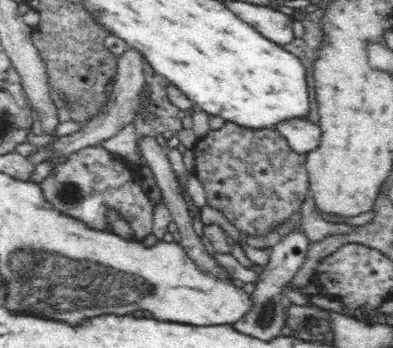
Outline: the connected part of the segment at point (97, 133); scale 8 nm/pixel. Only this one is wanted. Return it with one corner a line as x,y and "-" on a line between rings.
129,48
127,53
123,53
119,59
116,59
118,64
117,74
114,75
110,89
110,100
104,109
103,116
93,117
92,121
86,123
83,131
77,131
72,135
60,137
53,143
45,147
37,147
33,153
25,155
29,162
37,165
45,161
50,161
57,157
69,157
73,152
87,147
87,145
99,145
105,139
111,139
118,135
127,125
133,124
135,116
141,111
141,93
143,93
143,85
146,84
143,76
143,57
135,49

